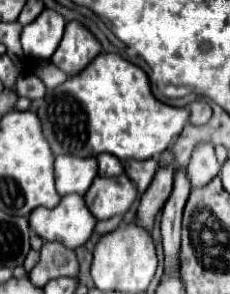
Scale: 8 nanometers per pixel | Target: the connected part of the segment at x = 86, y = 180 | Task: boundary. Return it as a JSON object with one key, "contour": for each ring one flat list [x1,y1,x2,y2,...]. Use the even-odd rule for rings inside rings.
{"contour":[[55,158,55,186,61,196,77,192,85,194,97,176,97,160,91,158]]}

